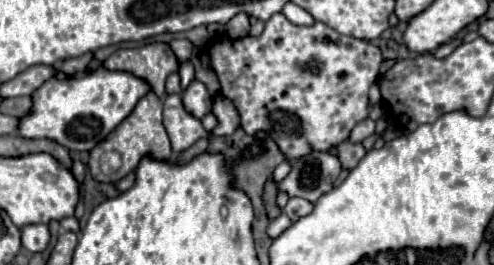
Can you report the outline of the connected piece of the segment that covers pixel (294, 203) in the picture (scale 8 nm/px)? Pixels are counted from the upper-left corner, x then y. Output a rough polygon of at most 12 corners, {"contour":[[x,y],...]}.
{"contour":[[290,198],[284,212],[292,222],[310,214],[312,204],[302,198]]}

